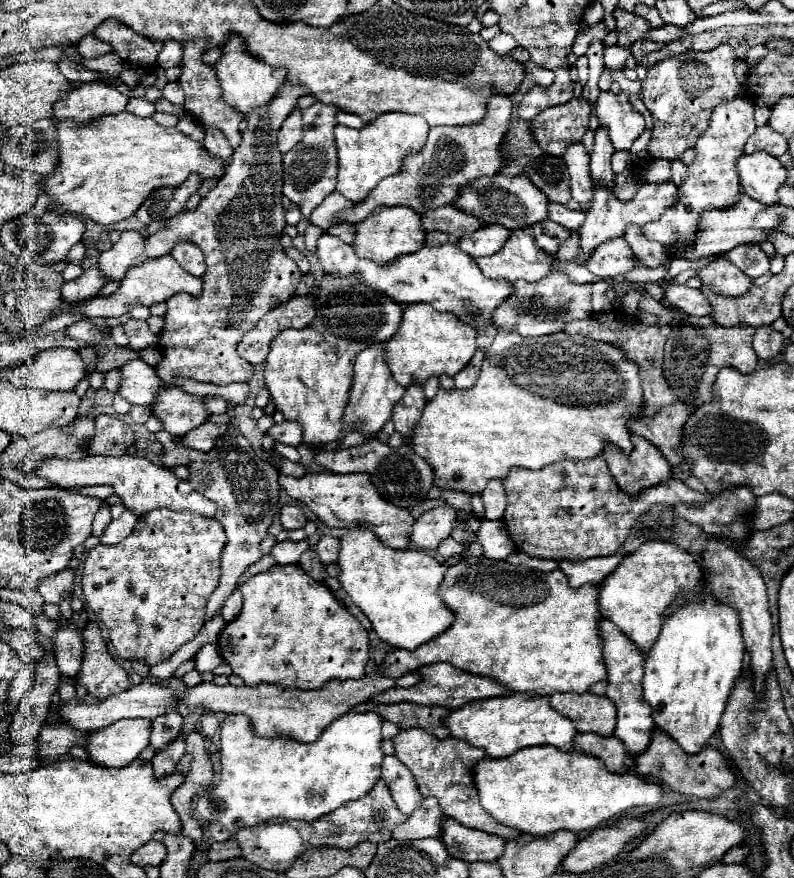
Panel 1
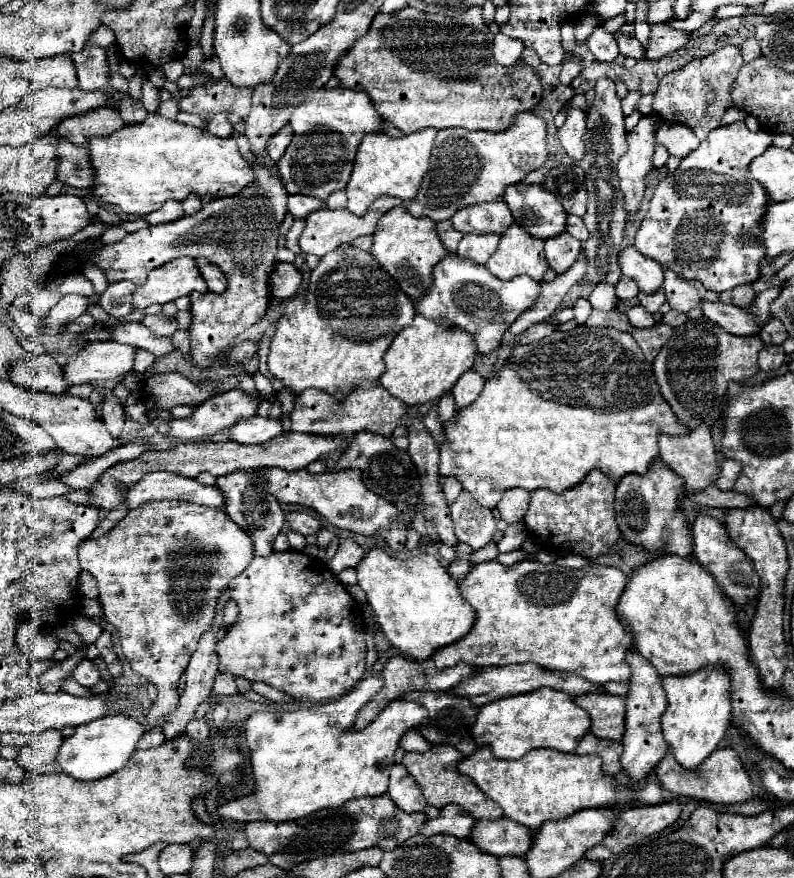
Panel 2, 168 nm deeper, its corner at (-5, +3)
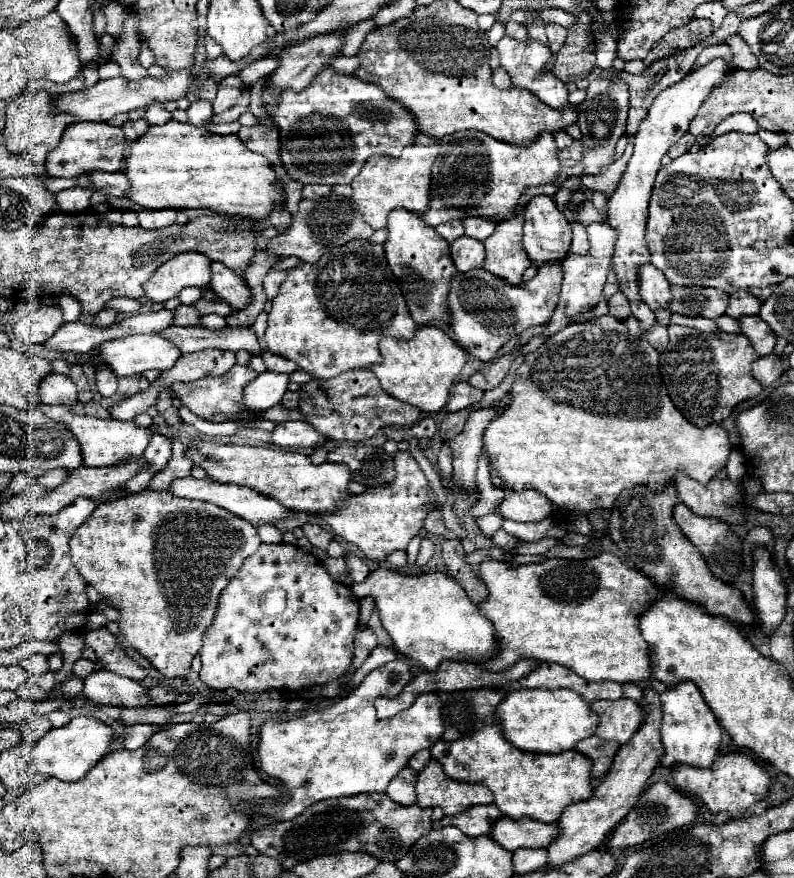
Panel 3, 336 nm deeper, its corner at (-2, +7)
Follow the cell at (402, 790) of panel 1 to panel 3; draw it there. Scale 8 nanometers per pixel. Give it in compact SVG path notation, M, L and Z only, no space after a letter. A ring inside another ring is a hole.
M404 766L398 776L390 782L390 786L386 788L386 794L402 804L402 806L410 806L416 804L416 790L414 790L414 782L416 782L416 772L408 766Z

